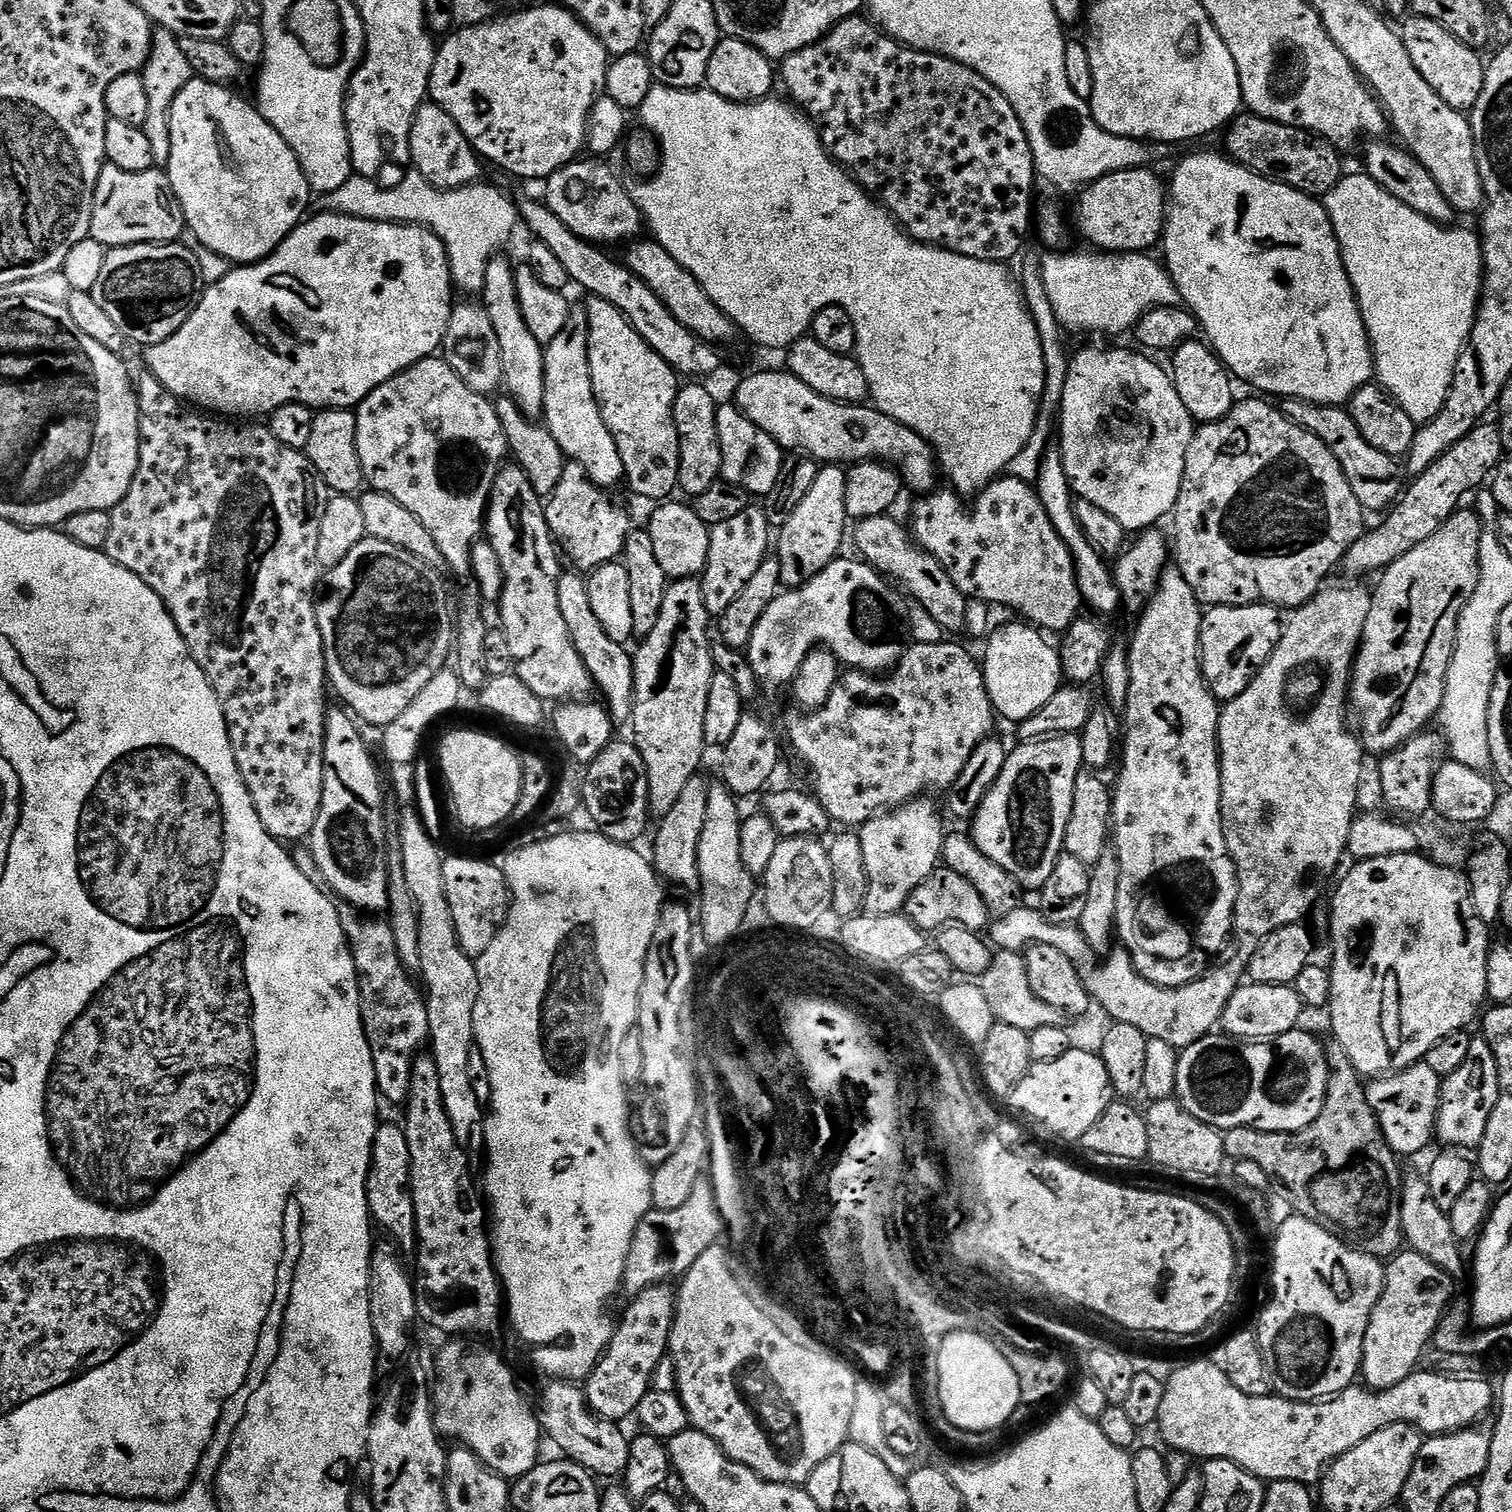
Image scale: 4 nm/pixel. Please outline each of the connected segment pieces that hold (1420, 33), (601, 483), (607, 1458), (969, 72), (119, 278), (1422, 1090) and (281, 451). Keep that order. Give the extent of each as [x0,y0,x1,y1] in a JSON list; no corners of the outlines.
[[1404,15,1486,113],[542,307,624,490],[538,1378,630,1477],[778,15,1038,262],[92,243,205,346],[1367,1063,1442,1157],[103,372,330,842]]

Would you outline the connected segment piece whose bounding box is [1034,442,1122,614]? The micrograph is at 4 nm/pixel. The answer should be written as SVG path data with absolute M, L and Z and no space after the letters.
M1052 443L1042 458L1040 473L1034 485L1042 506L1046 506L1046 514L1050 514L1050 522L1054 522L1054 528L1066 546L1070 550L1072 560L1076 564L1076 577L1078 578L1078 590L1080 599L1085 605L1093 608L1093 613L1121 611L1122 601L1120 591L1116 585L1116 577L1109 561L1100 555L1100 551L1092 545L1090 538L1082 530L1076 513L1077 497L1072 491L1072 483L1068 480L1066 466L1062 458L1062 450L1059 443Z

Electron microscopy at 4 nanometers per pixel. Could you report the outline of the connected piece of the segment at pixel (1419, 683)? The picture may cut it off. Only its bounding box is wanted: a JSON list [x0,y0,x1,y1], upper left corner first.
[1350,510,1482,754]

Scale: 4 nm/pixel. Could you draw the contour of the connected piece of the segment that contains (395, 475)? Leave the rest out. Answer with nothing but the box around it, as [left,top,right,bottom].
[355,358,509,573]

